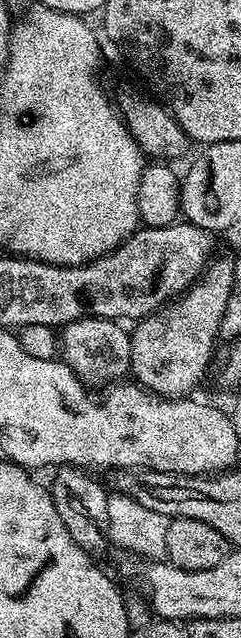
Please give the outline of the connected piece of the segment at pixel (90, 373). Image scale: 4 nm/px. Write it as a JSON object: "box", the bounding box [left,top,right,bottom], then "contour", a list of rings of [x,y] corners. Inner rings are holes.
{"box":[60,316,130,386],"contour":[[[82,316],[71,324],[65,325],[60,332],[60,356],[66,365],[72,369],[75,376],[87,386],[102,384],[109,386],[122,382],[130,376],[130,332],[119,321],[106,320],[102,316]]]}

